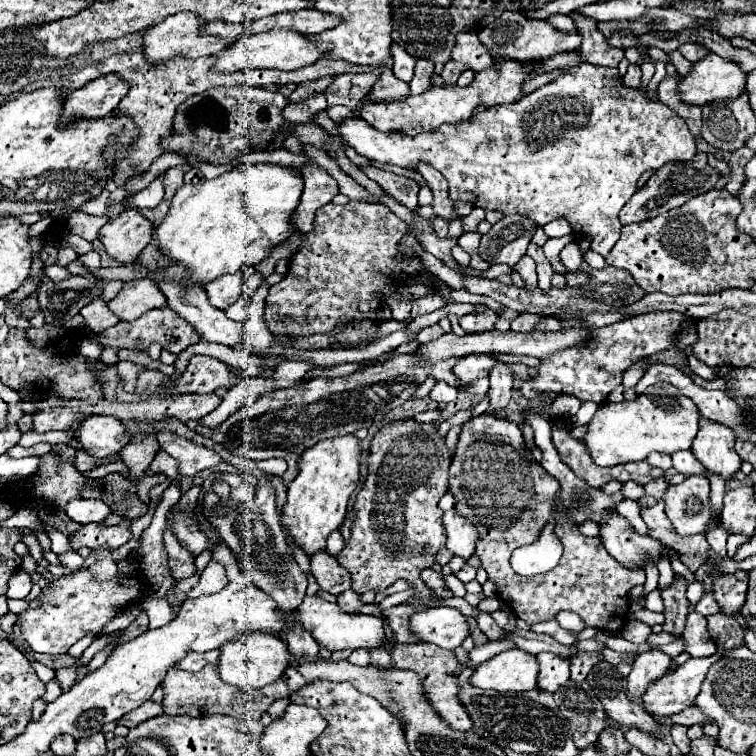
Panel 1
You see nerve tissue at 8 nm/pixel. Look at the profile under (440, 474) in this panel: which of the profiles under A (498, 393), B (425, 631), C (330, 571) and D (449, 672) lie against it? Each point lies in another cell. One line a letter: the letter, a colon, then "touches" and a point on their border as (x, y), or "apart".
A: apart
B: touches (408, 624)
C: touches (345, 569)
D: touches (408, 643)

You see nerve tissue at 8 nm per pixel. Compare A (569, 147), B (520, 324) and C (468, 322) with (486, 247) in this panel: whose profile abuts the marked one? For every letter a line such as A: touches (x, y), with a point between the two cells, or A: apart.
A: touches (525, 215)
B: apart
C: apart

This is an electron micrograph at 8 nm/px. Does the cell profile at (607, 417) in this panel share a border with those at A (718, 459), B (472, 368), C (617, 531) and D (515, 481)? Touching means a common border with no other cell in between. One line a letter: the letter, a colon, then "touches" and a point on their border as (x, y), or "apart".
A: touches (695, 434)
B: apart
C: apart
D: apart

